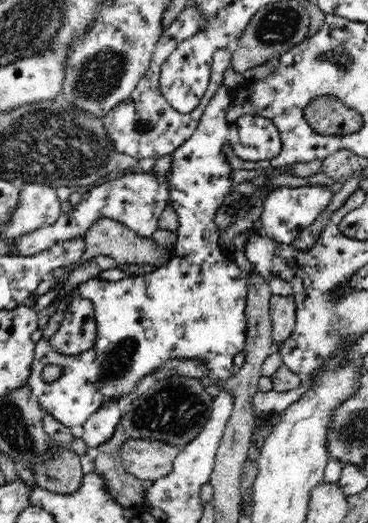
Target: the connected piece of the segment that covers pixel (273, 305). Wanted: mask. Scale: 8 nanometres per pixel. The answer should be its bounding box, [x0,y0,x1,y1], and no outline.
[269,293,297,343]

